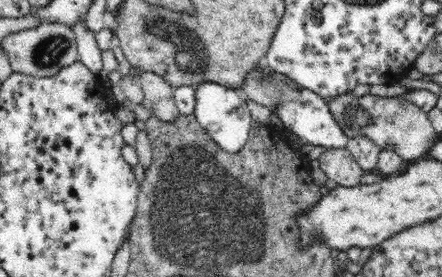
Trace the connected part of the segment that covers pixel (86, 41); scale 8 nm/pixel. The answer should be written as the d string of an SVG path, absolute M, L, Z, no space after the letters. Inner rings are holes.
M84 18L80 22L76 22L72 26L74 34L76 34L76 40L78 40L78 54L80 54L80 62L92 70L92 74L98 78L98 80L104 80L108 78L108 70L104 70L104 62L102 62L102 52L98 50L96 46L96 40L92 32L86 30L84 26Z

